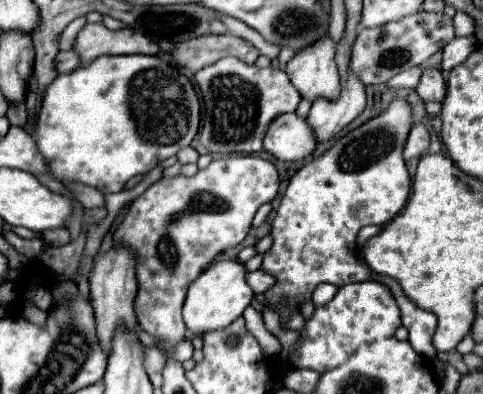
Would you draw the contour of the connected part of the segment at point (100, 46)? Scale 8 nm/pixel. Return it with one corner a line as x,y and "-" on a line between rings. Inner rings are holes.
86,24
76,36
74,50
80,52
82,64
102,54
158,54
160,46
134,28
108,30
104,24

